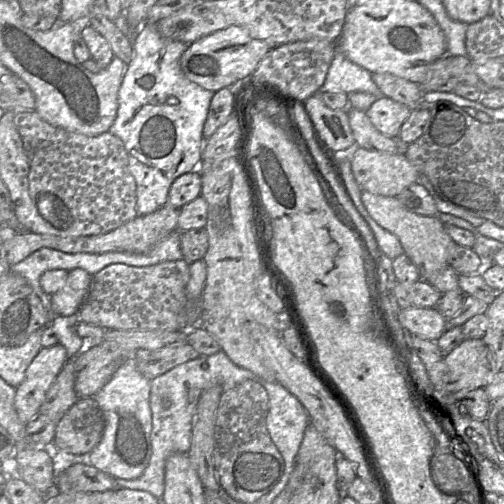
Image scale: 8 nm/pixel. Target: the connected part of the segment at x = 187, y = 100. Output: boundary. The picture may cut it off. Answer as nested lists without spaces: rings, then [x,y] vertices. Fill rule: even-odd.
[[[125,11],[114,23],[131,37],[134,55],[126,65],[118,92],[116,118],[108,132],[120,138],[125,146],[128,168],[136,183],[136,210],[138,215],[146,215],[167,204],[169,189],[176,178],[197,170],[205,141],[203,127],[215,92],[191,82],[182,72],[180,58],[190,44],[165,39],[158,32],[156,23],[151,21],[146,21],[134,32],[128,25]]]

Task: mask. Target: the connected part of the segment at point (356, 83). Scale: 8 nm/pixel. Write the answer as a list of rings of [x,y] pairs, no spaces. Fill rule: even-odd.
[[[336,43],[334,58],[330,64],[325,81],[315,94],[319,95],[320,93],[324,92],[344,92],[346,94],[353,92],[367,92],[375,95],[377,99],[381,96],[384,96],[373,81],[372,73],[351,62],[342,51],[336,49]]]

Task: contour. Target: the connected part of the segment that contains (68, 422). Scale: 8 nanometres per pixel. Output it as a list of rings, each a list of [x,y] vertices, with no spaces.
[[[94,396],[79,398],[56,423],[52,453],[87,456],[102,439],[105,419]]]

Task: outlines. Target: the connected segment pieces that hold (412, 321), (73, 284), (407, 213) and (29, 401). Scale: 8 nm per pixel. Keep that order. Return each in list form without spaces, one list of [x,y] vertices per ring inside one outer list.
[[[436,307],[400,308],[398,318],[405,329],[421,338],[436,341],[446,331],[447,319]]]
[[[81,268],[68,271],[65,284],[51,294],[53,315],[71,316],[78,312],[90,287],[92,276]]]
[[[362,191],[361,199],[369,212],[370,216],[384,229],[394,234],[403,247],[404,253],[410,258],[419,270],[420,279],[428,279],[432,273],[440,270],[445,265],[448,265],[448,259],[450,256],[450,249],[452,243],[455,243],[448,235],[445,225],[440,221],[437,216],[421,216],[410,210],[408,210],[398,197],[382,196],[370,193],[368,191]]]
[[[56,343],[50,347],[42,347],[31,364],[28,366],[23,381],[15,388],[14,405],[20,420],[30,422],[39,412],[46,394],[67,361],[65,347]]]

